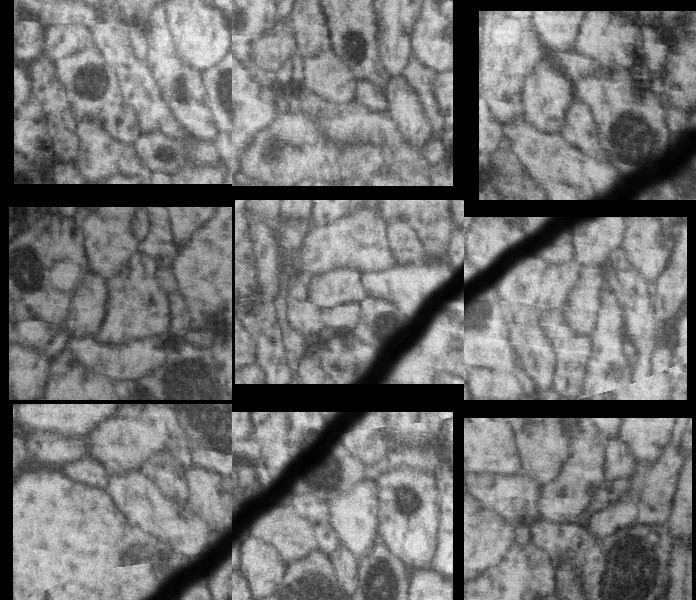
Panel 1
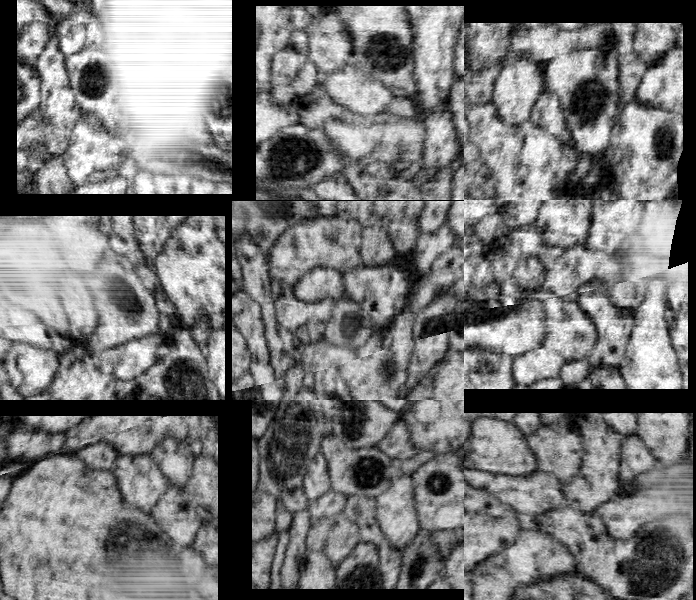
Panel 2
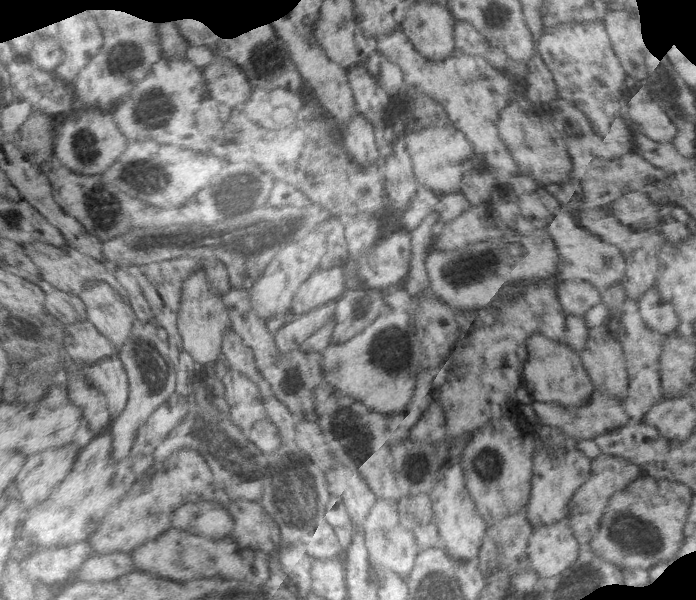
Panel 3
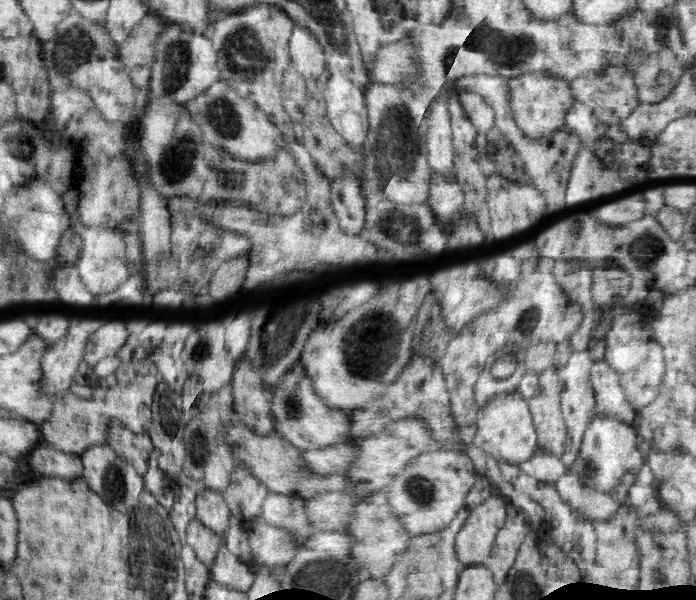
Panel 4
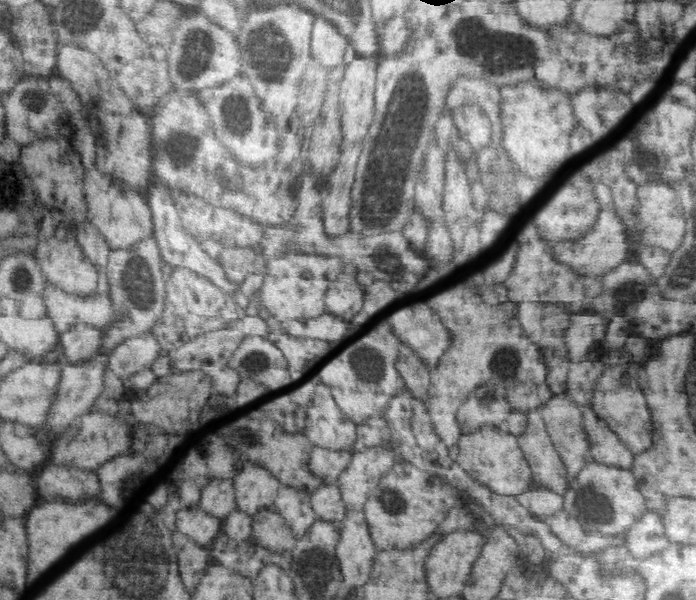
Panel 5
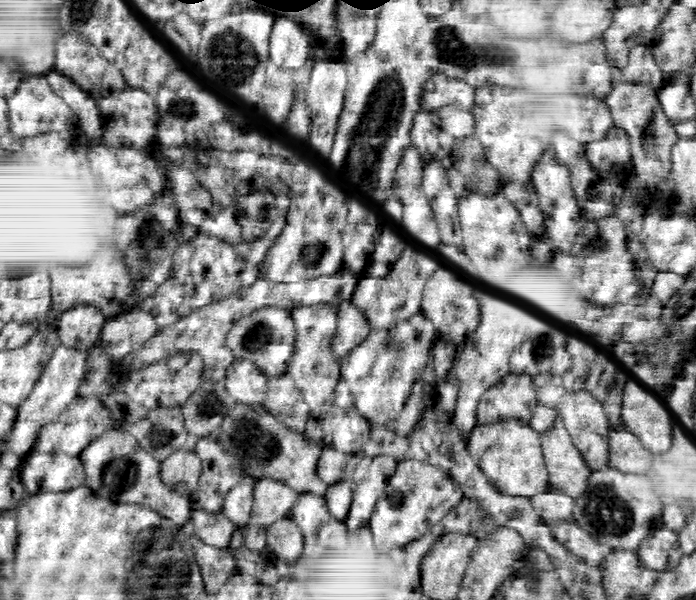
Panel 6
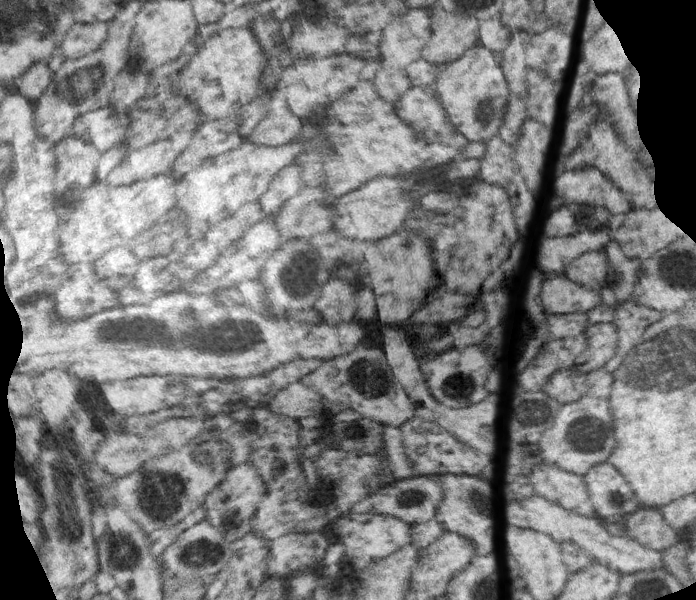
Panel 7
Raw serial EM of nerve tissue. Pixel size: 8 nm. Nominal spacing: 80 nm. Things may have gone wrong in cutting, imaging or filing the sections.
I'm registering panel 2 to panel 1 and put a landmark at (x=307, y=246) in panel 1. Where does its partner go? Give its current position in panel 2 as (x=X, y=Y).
(x=289, y=244)

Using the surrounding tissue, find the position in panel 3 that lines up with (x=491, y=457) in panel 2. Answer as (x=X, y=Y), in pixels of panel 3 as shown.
(x=549, y=382)

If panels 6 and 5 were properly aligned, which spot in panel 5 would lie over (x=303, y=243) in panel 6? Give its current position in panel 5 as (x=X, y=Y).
(x=285, y=293)

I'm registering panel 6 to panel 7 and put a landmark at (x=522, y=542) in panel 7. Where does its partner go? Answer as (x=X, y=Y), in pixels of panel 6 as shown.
(x=26, y=363)

